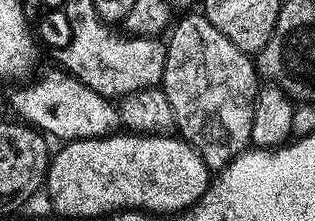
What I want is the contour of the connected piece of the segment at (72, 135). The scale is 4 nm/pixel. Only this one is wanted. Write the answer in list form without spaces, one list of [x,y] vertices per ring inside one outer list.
[[[59,72],[63,74],[47,74],[44,76],[43,79],[40,80],[36,86],[31,86],[28,88],[27,91],[24,92],[23,95],[19,98],[19,114],[18,117],[22,119],[24,123],[30,124],[32,127],[38,128],[40,131],[49,132],[55,134],[55,136],[59,136],[61,139],[64,140],[74,140],[76,138],[107,138],[110,134],[117,134],[120,133],[121,130],[121,119],[119,117],[119,107],[116,105],[112,99],[109,98],[102,98],[100,94],[97,92],[93,92],[93,88],[89,88],[83,82],[80,82],[78,77],[72,76],[71,78],[69,75],[70,73],[67,72]]]

